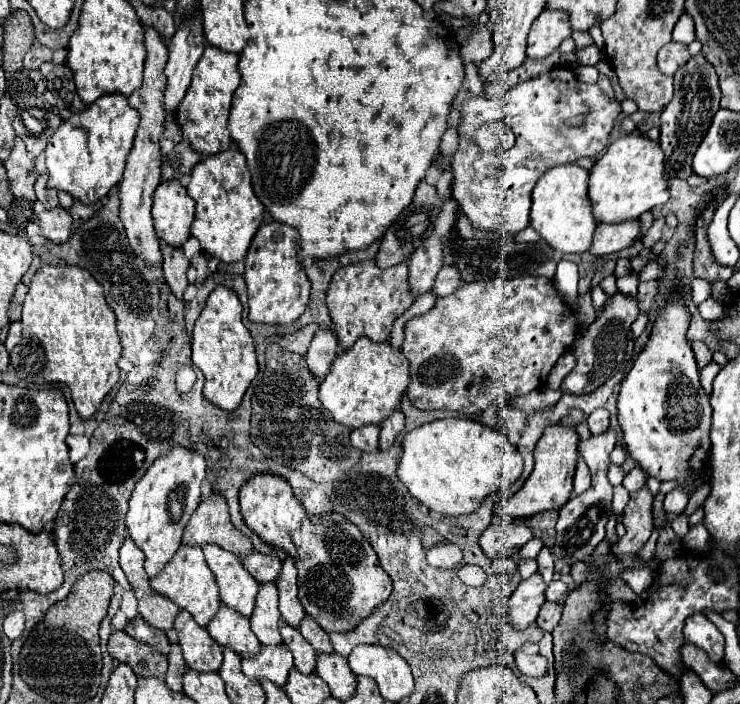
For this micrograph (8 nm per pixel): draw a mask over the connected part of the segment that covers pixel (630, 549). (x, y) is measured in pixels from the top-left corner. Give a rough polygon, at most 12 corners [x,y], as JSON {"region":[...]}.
{"region":[[646,485],[630,493],[622,513],[626,535],[614,553],[638,553],[654,531]]}

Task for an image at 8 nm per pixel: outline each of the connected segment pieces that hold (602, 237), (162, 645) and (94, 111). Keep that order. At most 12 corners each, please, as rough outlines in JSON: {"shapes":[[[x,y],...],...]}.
{"shapes":[[[640,219],[602,223],[590,253],[604,257],[628,249],[640,235]],[[140,615],[128,623],[126,633],[158,653],[168,655],[166,633],[152,629]],[[104,95],[46,145],[48,189],[96,203],[120,183],[138,129]]]}

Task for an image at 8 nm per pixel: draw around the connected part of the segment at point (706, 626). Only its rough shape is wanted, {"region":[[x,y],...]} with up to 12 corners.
{"region":[[704,613],[688,617],[686,643],[722,663],[724,637]]}

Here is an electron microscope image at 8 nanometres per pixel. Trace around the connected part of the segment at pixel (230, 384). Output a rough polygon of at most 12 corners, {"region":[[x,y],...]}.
{"region":[[216,287],[192,331],[204,397],[242,403],[258,373],[242,305]]}

